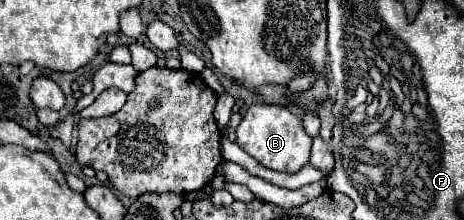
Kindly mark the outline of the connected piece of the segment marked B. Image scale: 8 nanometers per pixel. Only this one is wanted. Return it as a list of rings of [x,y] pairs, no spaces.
[[[279,104],[249,106],[237,128],[237,144],[263,166],[289,174],[299,172],[309,162],[311,150],[311,138],[303,130],[303,120],[295,116],[287,106]]]

